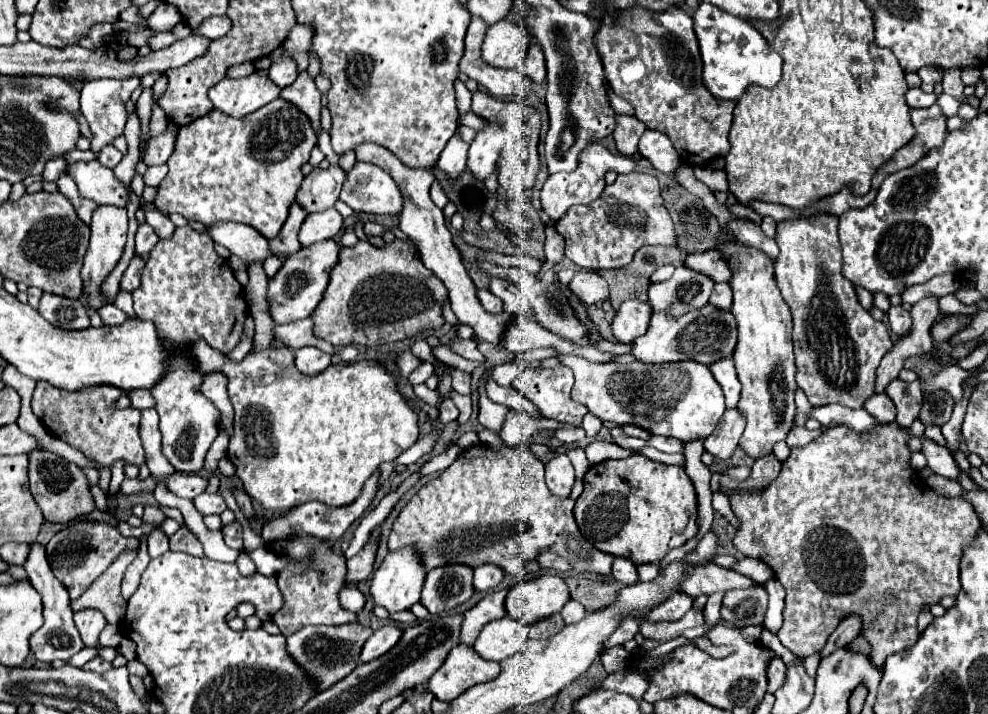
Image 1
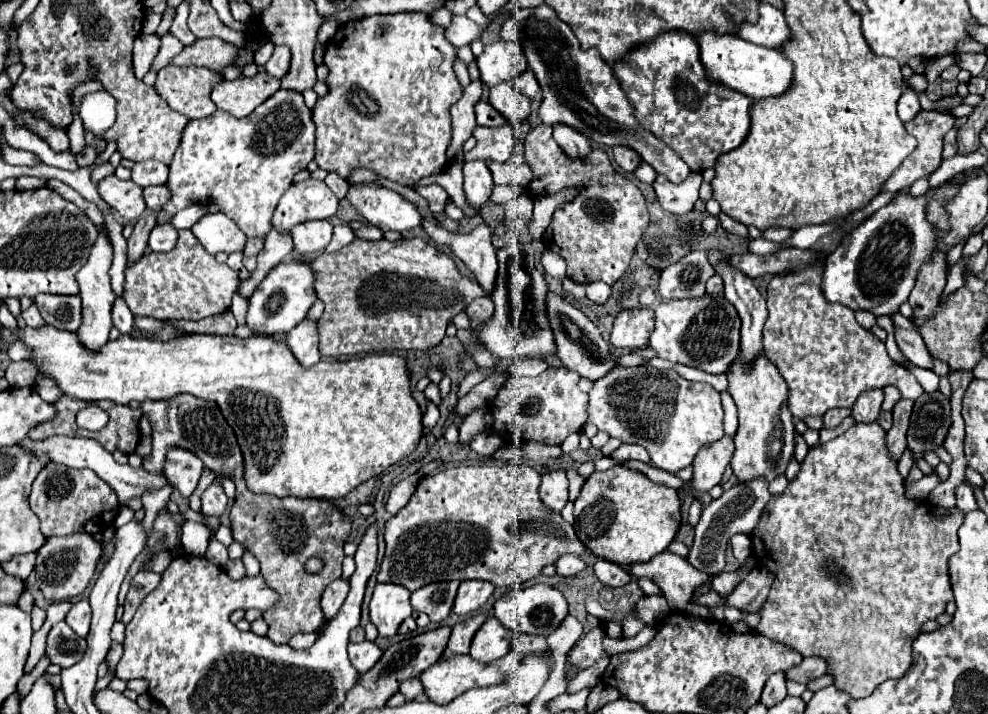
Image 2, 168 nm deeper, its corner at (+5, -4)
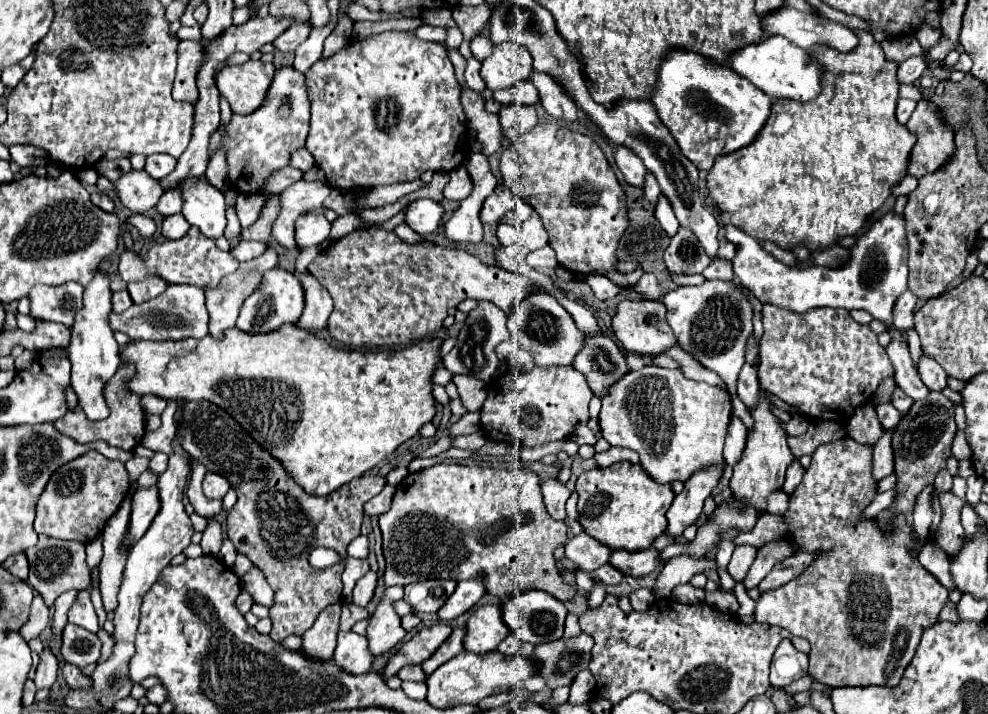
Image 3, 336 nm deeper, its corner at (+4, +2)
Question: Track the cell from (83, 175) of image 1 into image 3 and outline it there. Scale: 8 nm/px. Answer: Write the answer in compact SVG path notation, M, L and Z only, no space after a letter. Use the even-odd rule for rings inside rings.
M130 171L116 181L116 195L132 213L146 213L162 197L162 187L146 171Z

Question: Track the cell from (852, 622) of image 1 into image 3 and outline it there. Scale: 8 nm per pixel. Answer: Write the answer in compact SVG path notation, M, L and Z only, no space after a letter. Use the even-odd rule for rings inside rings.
M782 641L770 665L772 687L784 687L808 673L808 657L798 653L790 641Z

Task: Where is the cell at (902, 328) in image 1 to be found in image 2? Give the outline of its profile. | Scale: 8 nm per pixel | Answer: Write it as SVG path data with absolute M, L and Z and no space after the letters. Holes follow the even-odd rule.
M897 327L895 329L895 341L901 349L901 353L915 365L919 367L925 367L925 369L931 369L931 359L929 359L929 351L925 347L925 341L923 337L917 333L917 331L909 331L909 329L901 329Z

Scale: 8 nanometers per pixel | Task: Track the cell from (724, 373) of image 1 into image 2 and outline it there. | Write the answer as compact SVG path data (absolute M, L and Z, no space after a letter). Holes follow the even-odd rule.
M721 391L721 403L723 403L723 411L725 411L725 433L727 435L735 435L737 431L737 407L729 395L729 391Z

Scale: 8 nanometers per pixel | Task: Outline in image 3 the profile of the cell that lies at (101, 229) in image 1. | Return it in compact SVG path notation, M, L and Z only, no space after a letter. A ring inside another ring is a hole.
M96 271L92 283L84 291L84 307L76 313L72 325L72 343L68 347L72 363L72 389L78 395L78 405L90 421L100 421L110 415L110 409L104 399L104 387L120 367L120 345L114 339L114 333L108 325L108 313L112 311L112 293L104 273Z

